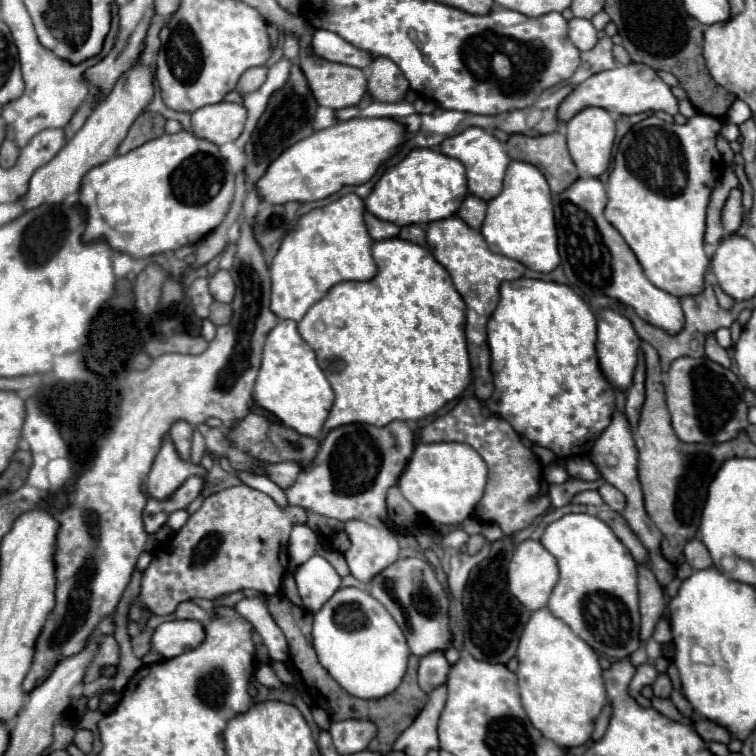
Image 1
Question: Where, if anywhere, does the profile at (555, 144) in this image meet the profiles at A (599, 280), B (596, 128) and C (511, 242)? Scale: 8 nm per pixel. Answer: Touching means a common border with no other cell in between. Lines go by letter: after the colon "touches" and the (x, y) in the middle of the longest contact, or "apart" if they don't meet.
A: touches (566, 188)
B: touches (569, 153)
C: touches (542, 174)

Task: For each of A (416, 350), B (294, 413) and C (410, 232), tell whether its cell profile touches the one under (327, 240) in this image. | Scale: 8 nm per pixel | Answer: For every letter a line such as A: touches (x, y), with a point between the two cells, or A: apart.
A: touches (345, 281)
B: touches (289, 319)
C: apart

